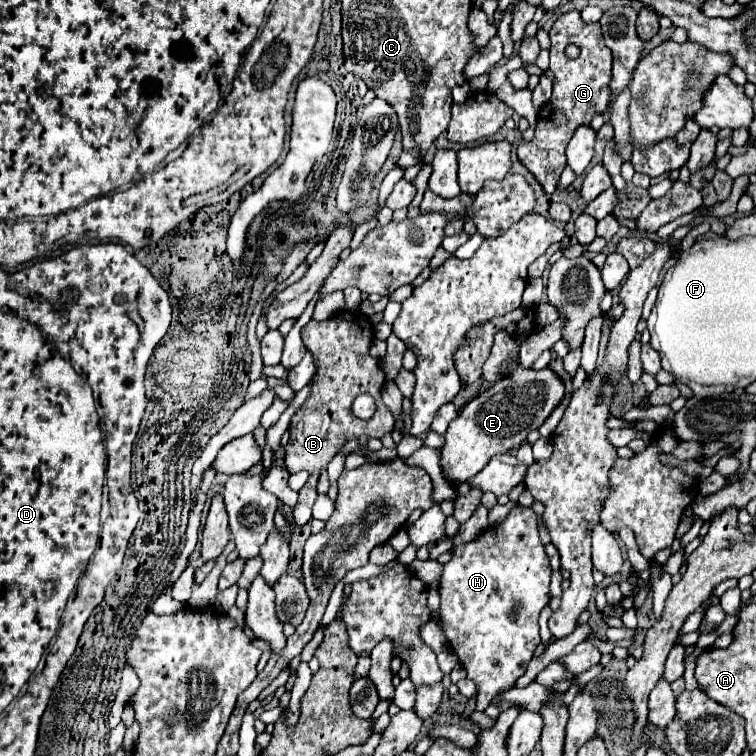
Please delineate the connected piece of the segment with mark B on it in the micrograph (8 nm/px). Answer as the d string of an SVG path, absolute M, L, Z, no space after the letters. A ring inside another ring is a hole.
M341 311L331 319L315 321L311 319L303 329L301 337L305 343L305 349L313 355L315 363L315 375L311 381L311 393L301 405L301 409L291 417L289 423L289 443L285 445L285 465L289 473L297 473L305 469L309 473L309 481L299 491L299 501L295 505L295 523L305 525L311 521L311 509L317 499L317 479L323 469L327 469L327 463L337 455L341 445L347 439L367 435L381 439L385 433L391 433L395 427L393 413L383 405L381 401L381 389L385 383L381 361L371 357L371 341L373 341L373 323L367 315L359 311ZM369 393L375 403L377 411L371 421L357 419L351 413L351 403L357 395Z

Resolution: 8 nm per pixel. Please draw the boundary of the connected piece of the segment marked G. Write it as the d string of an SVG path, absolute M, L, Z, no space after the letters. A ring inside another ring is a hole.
M569 11L559 15L559 19L553 23L551 29L551 71L555 75L553 79L553 95L551 99L541 107L539 111L539 119L537 119L537 127L535 127L535 137L531 141L521 141L517 147L517 159L533 173L533 177L541 183L543 191L547 195L551 195L559 183L559 177L565 169L565 147L569 143L569 139L573 137L573 133L577 131L579 125L589 125L593 115L603 115L609 101L611 101L611 89L609 89L609 81L611 81L611 51L607 49L607 45L603 43L601 37L601 29L599 23L585 23L579 15L579 11ZM567 45L575 45L579 47L579 57L577 59L569 59L565 55L565 47Z

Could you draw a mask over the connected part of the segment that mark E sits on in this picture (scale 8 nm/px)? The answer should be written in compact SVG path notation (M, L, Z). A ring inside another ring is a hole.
M519 365L503 381L489 385L461 409L457 421L443 435L445 445L439 451L439 463L445 479L457 485L471 481L493 455L517 449L531 429L539 429L563 397L563 383L549 367L533 371Z

